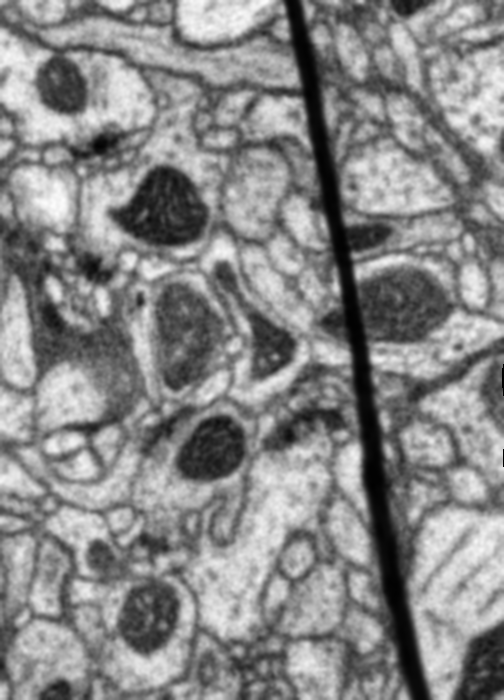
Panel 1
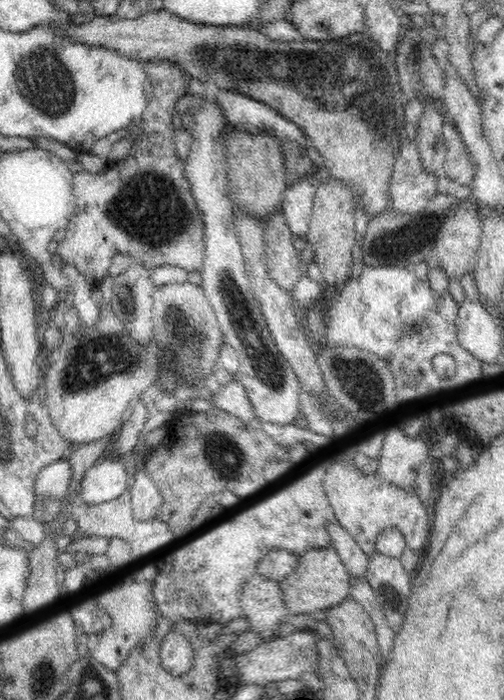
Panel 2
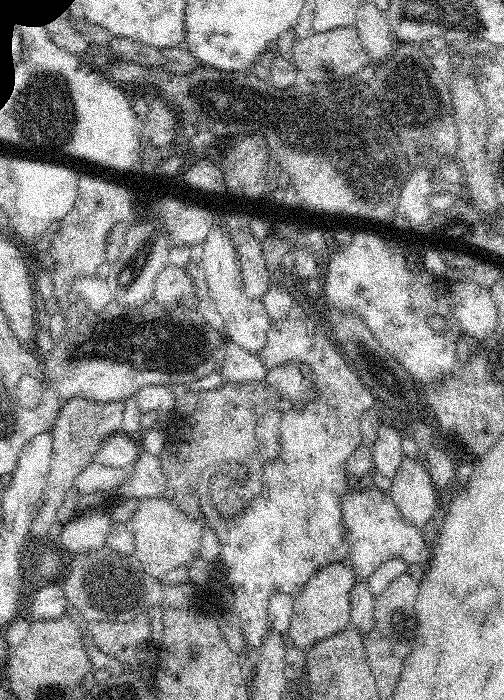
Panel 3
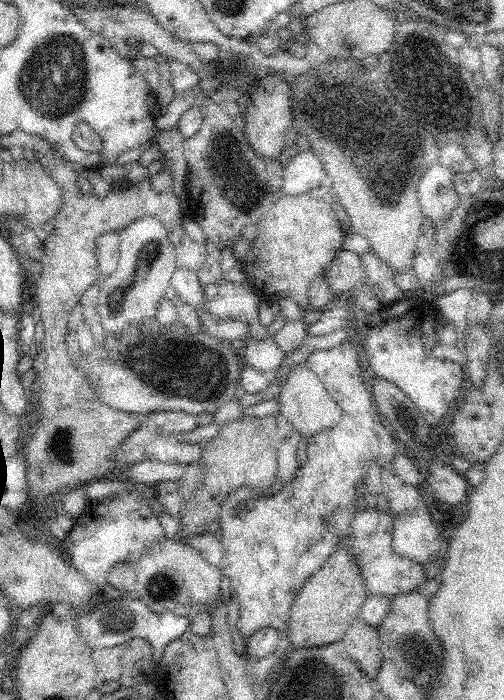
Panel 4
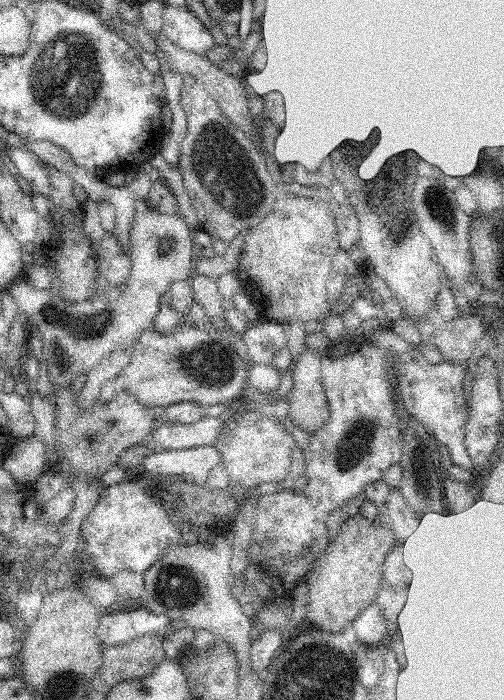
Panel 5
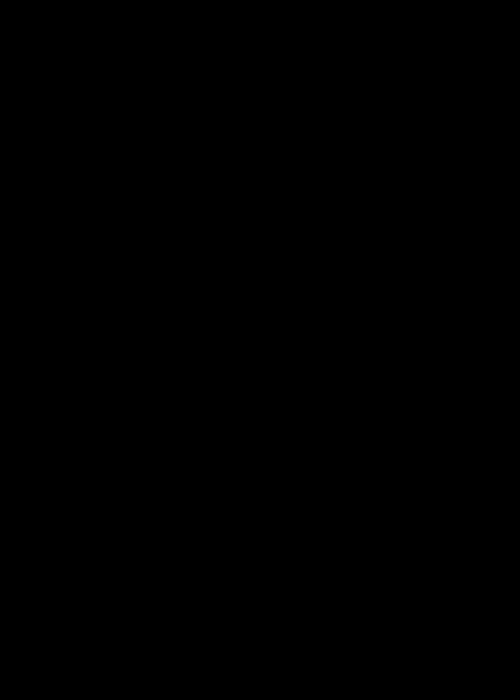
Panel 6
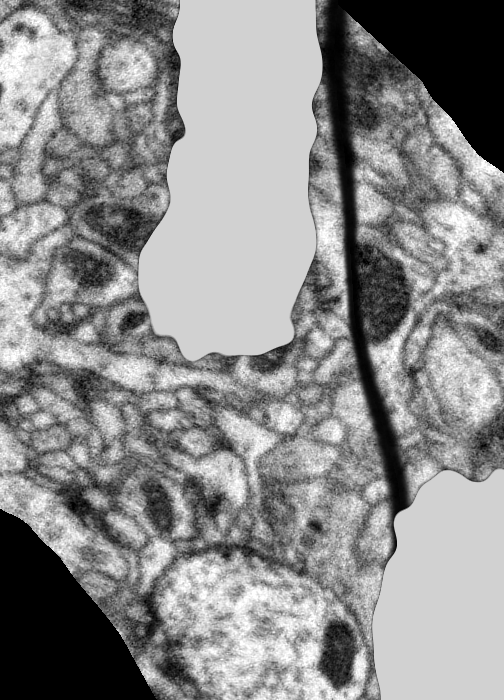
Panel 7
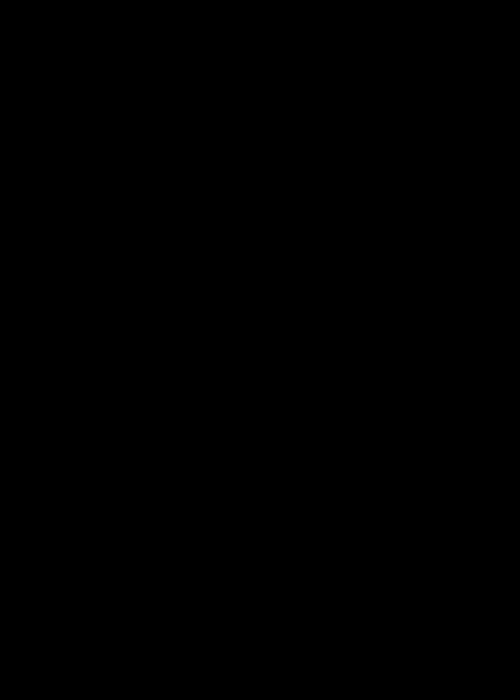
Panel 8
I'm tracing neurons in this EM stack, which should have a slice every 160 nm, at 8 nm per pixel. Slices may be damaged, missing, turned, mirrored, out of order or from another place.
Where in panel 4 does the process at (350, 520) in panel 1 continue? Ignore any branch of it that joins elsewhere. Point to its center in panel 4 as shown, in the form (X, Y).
(363, 641)

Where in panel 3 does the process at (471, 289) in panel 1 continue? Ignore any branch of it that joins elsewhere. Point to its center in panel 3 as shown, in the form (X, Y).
(479, 316)

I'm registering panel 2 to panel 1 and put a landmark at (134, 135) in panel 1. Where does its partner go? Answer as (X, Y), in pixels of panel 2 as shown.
(120, 129)

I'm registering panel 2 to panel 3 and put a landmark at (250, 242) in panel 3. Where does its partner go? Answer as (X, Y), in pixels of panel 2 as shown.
(266, 292)

